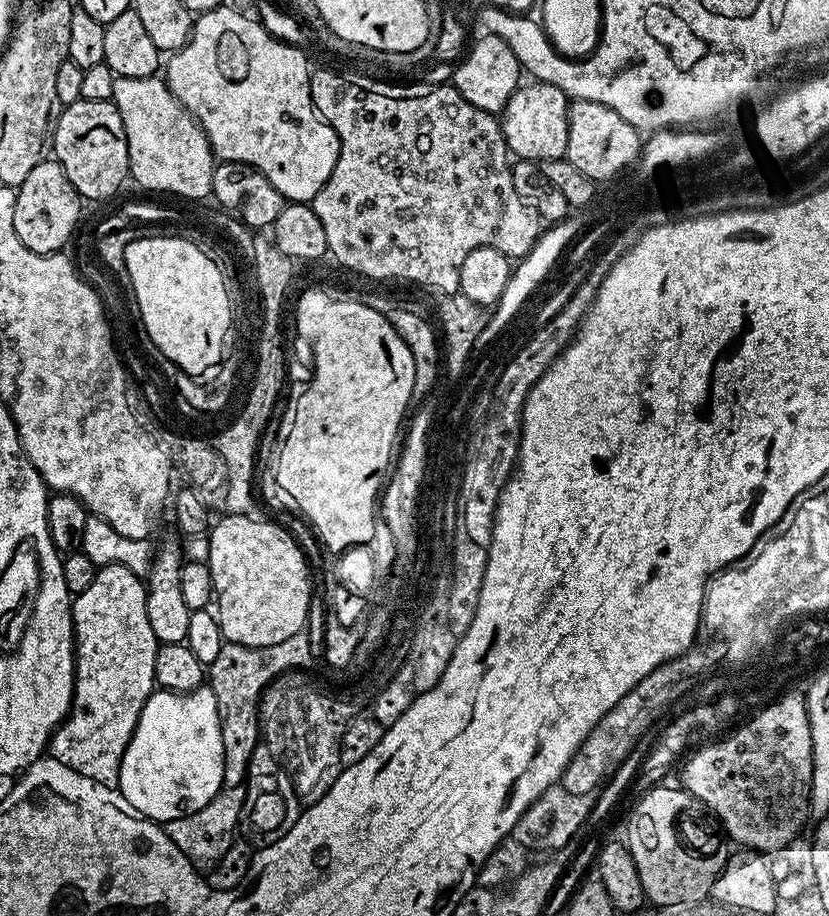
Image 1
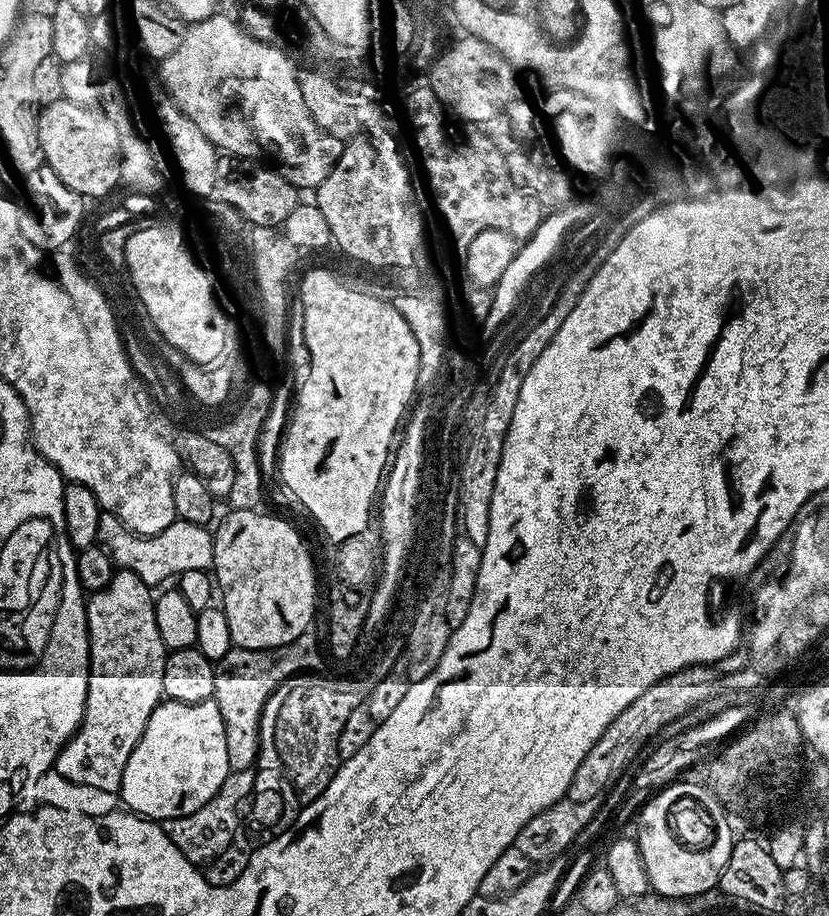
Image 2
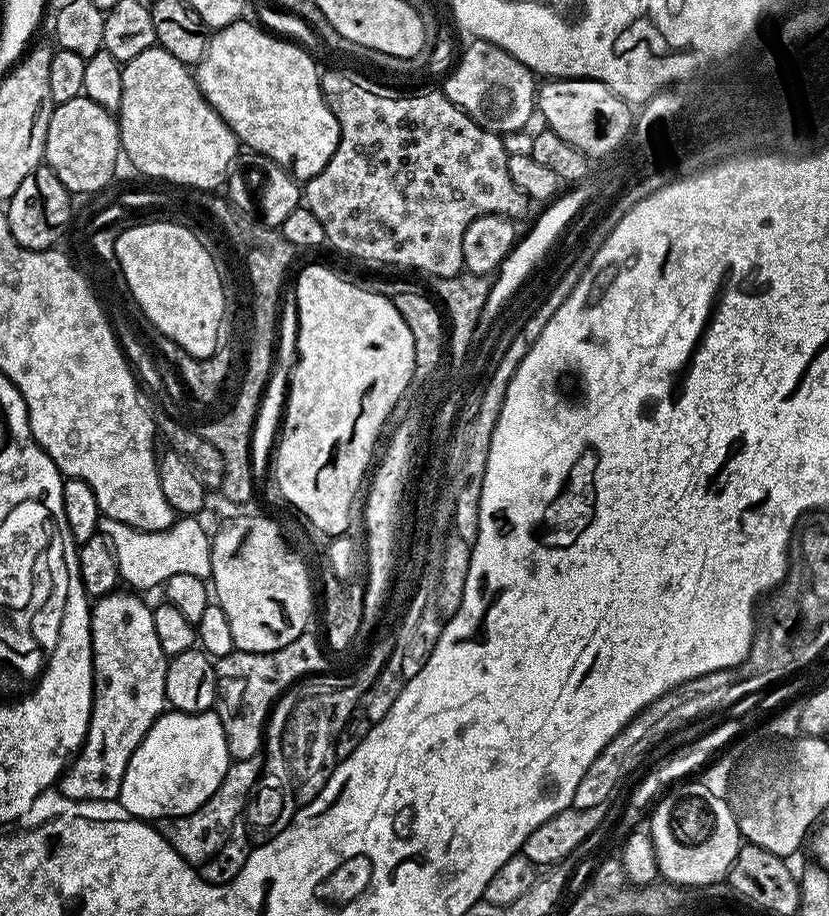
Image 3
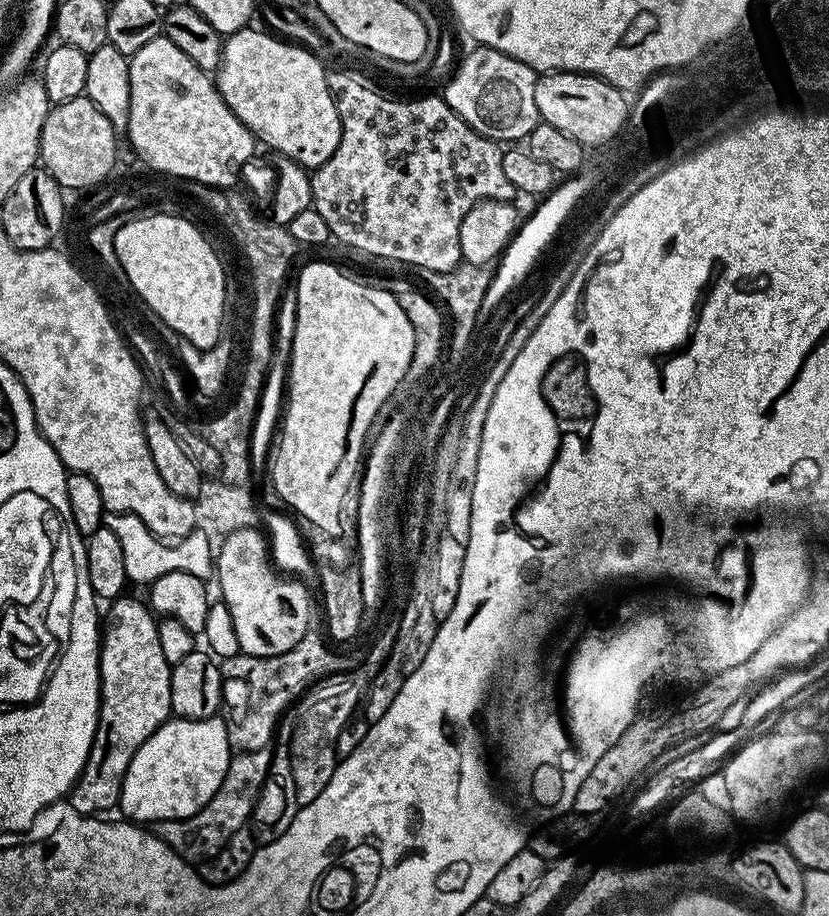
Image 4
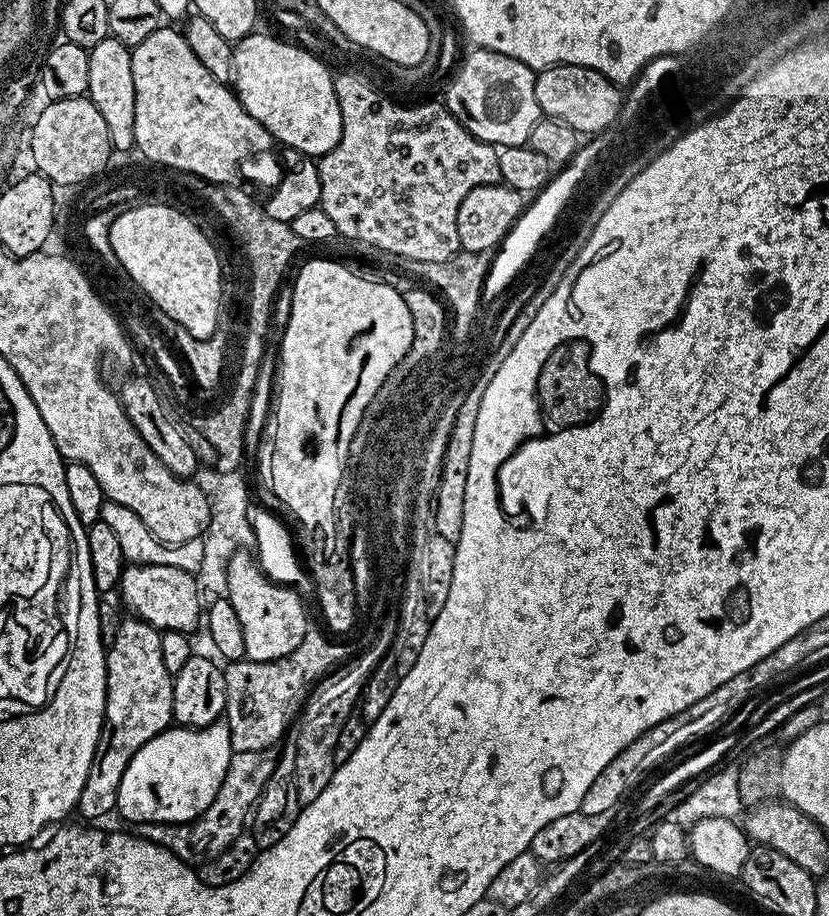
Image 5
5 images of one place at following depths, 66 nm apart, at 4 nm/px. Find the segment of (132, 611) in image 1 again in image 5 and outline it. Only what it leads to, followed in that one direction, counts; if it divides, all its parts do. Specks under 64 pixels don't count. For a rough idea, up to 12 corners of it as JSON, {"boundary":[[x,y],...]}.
{"boundary":[[127,618],[106,648],[104,726],[78,812],[116,806],[134,754],[173,723],[160,632]]}

